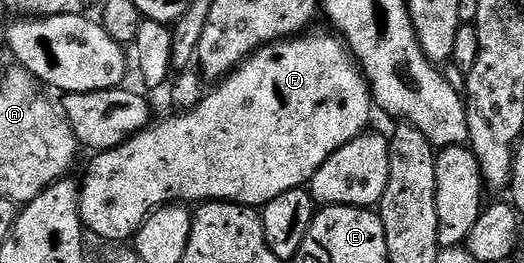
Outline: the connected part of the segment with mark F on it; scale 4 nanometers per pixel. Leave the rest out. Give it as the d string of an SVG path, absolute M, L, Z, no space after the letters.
M314 30L306 31L304 34L298 34L288 40L275 40L271 44L265 45L264 48L257 49L248 60L243 61L243 63L238 67L234 68L228 76L224 77L216 85L217 88L206 94L202 101L199 102L197 106L190 109L189 111L182 111L180 114L173 114L175 116L169 116L166 120L161 120L158 122L150 123L148 127L142 129L141 132L135 133L132 137L122 142L121 145L115 146L113 149L107 149L105 151L98 151L93 157L94 160L90 162L89 169L85 172L85 180L80 181L80 191L81 191L81 218L84 227L94 232L101 240L125 240L121 242L129 242L134 239L137 235L137 231L145 227L145 220L152 212L157 211L159 208L164 208L166 204L171 204L174 202L189 202L185 200L197 200L196 202L212 202L214 200L223 200L230 204L244 204L246 206L264 206L267 202L271 202L275 198L279 198L279 194L287 194L287 190L295 190L296 188L305 188L306 185L312 181L313 175L319 170L319 166L323 166L323 162L327 162L327 158L331 158L331 154L335 154L335 150L342 148L347 142L351 142L356 136L360 136L362 132L366 131L370 127L369 119L372 118L373 112L375 113L375 101L373 99L373 93L369 90L369 81L366 80L364 72L359 67L356 60L353 59L353 53L349 51L344 40L341 39L340 35L334 34L332 31L329 32L313 32Z

